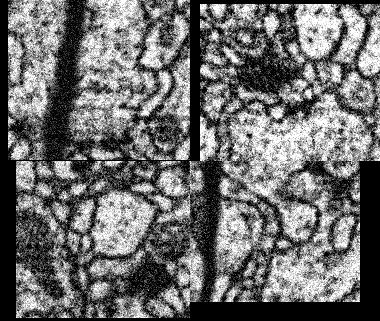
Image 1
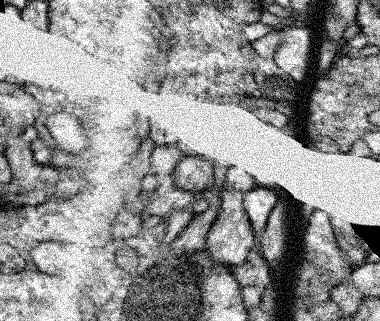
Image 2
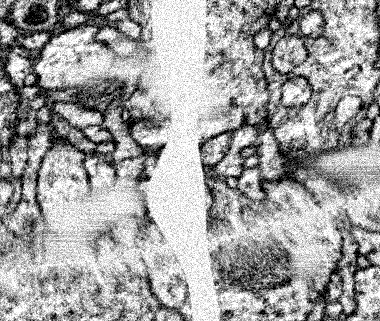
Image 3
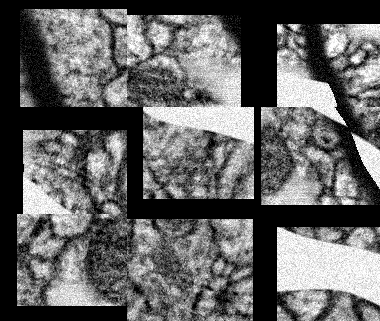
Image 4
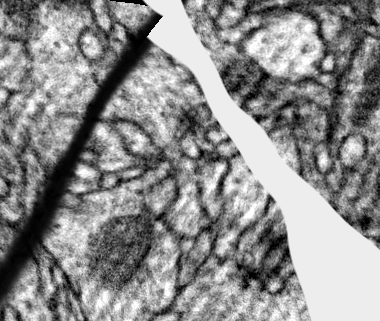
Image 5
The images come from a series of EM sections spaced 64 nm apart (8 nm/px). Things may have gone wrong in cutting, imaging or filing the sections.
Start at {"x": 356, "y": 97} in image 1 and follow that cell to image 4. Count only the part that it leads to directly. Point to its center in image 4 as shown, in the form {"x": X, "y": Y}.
{"x": 45, "y": 245}

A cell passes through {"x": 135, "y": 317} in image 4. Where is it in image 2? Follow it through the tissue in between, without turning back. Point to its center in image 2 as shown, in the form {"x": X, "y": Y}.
{"x": 346, "y": 297}

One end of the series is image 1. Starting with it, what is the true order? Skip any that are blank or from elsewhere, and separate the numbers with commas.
1, 5, 3, 2, 4

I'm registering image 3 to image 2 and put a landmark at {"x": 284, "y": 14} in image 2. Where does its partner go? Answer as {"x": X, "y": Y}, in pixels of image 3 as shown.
{"x": 105, "y": 11}

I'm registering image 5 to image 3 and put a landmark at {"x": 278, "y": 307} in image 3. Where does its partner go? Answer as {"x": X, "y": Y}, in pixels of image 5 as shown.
{"x": 103, "y": 308}

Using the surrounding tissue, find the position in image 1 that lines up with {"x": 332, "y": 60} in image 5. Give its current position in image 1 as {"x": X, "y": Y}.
{"x": 83, "y": 238}

